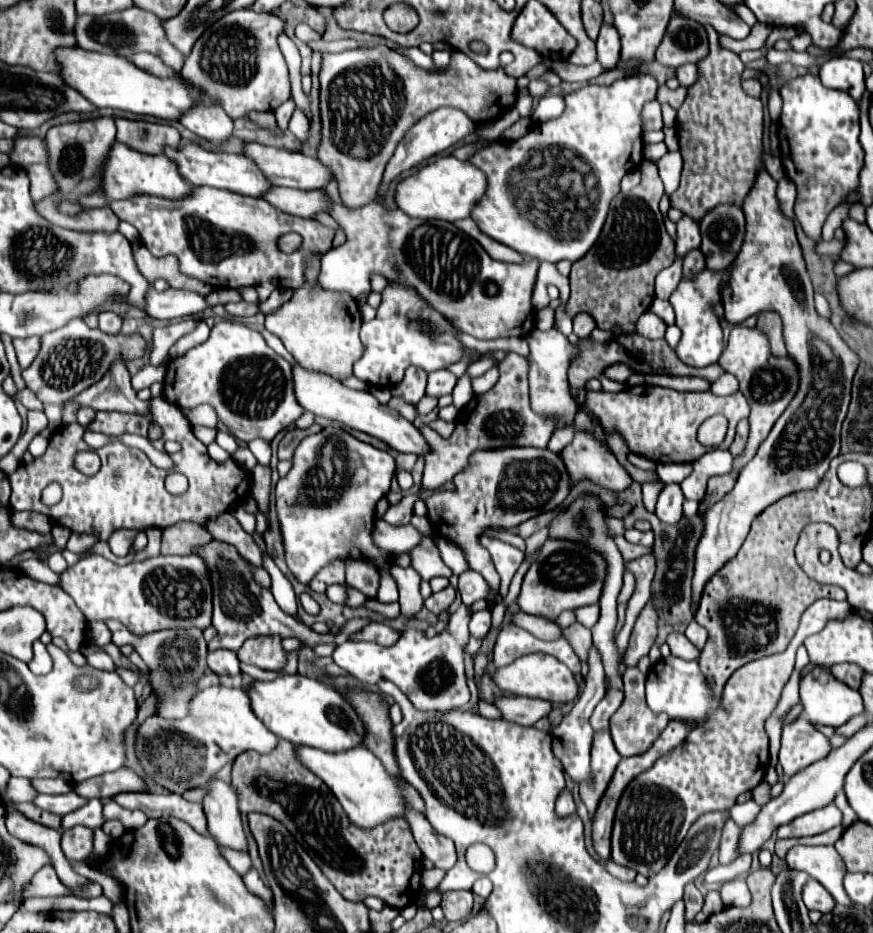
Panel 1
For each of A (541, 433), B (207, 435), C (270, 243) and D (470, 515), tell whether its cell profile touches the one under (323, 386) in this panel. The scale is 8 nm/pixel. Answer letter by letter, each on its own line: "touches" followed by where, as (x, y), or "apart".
A: touches (424, 440)
B: apart
C: apart
D: apart

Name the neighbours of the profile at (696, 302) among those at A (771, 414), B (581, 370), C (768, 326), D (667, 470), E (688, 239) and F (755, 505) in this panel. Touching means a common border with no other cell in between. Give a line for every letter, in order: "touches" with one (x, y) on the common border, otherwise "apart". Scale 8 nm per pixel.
A: touches (721, 354)
B: touches (689, 364)
C: apart
D: apart
E: apart
F: touches (727, 284)

